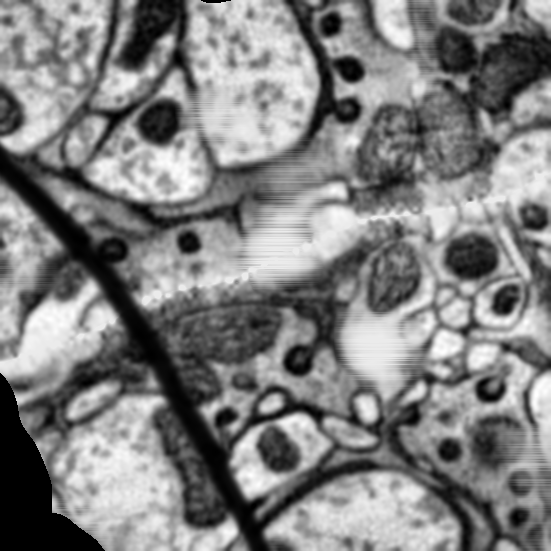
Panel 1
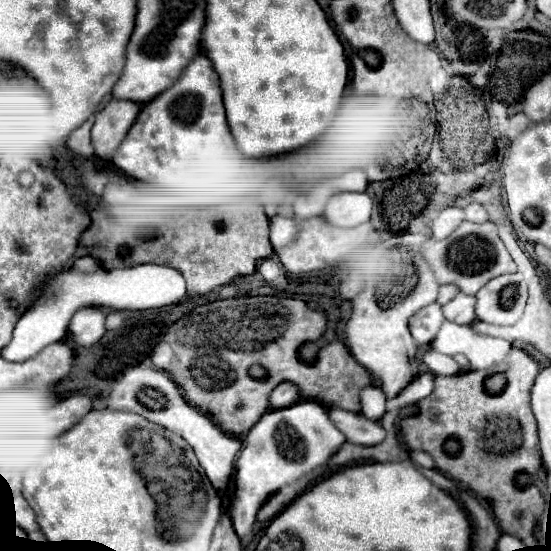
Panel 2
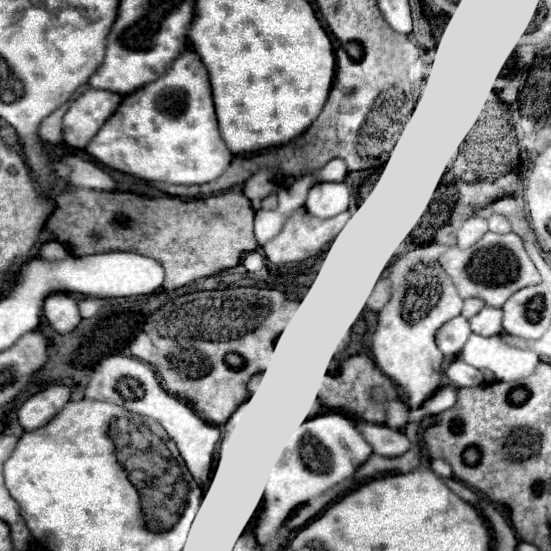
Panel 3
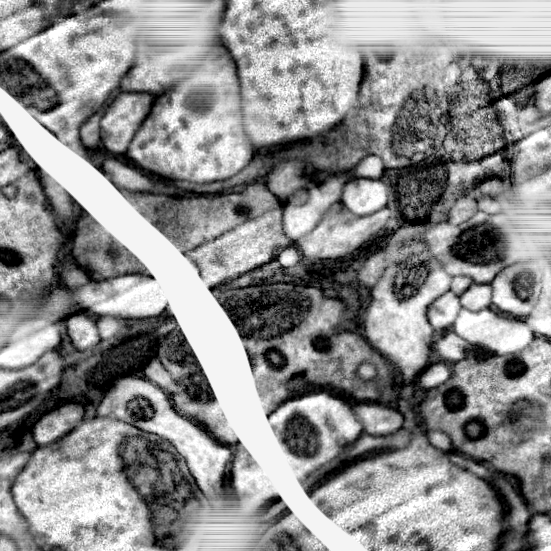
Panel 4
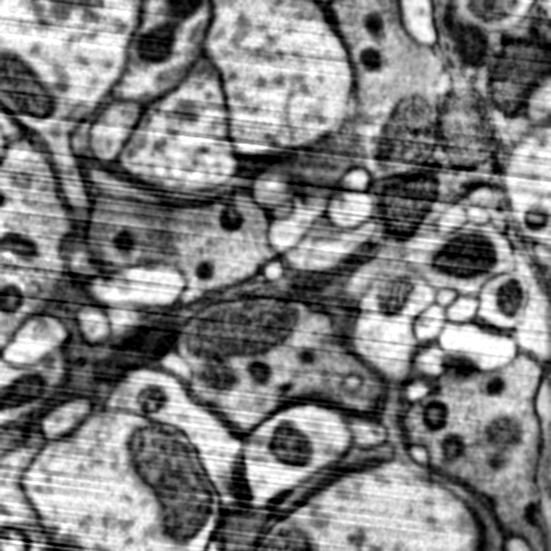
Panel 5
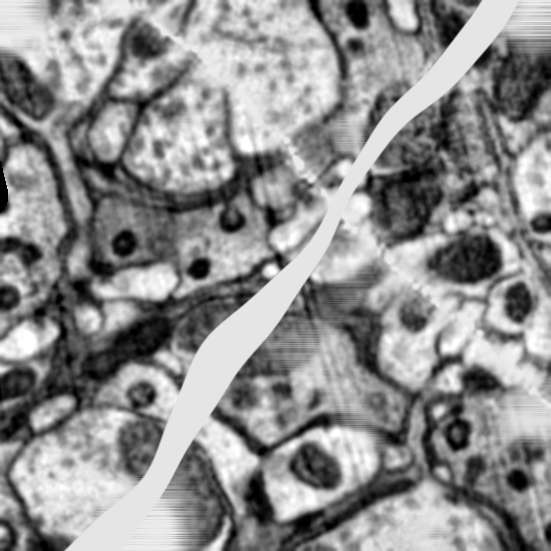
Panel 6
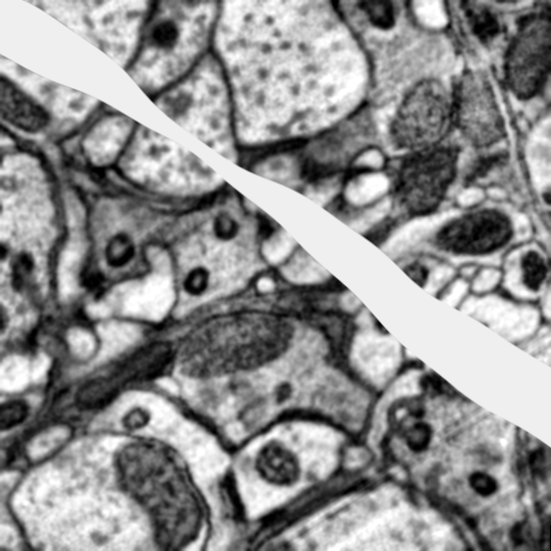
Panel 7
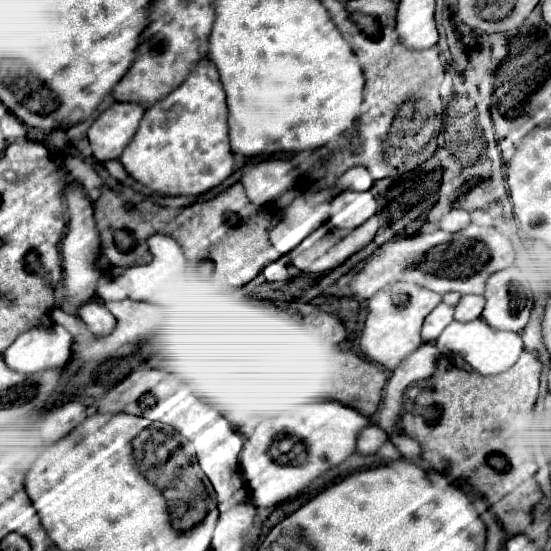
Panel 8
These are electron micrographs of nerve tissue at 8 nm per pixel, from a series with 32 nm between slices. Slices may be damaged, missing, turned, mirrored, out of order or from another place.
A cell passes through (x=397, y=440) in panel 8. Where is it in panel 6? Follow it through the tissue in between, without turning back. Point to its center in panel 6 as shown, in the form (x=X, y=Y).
(x=441, y=472)

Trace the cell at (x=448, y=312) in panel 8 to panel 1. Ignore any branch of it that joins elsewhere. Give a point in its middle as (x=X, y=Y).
(x=418, y=331)

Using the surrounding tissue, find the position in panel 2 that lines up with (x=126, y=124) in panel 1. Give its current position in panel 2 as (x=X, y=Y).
(x=152, y=110)

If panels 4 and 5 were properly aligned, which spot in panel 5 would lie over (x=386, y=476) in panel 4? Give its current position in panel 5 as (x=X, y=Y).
(x=372, y=487)

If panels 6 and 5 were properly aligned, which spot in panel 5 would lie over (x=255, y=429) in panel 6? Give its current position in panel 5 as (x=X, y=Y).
(x=235, y=412)

